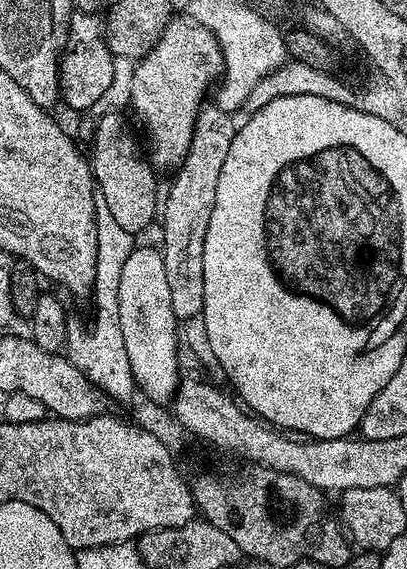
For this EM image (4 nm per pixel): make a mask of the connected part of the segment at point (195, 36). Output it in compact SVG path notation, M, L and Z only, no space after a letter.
M171 17L170 23L142 58L133 63L134 71L130 74L130 102L138 113L140 121L146 125L146 134L150 137L150 150L148 148L148 161L155 171L177 170L182 162L182 157L188 152L194 135L194 122L198 118L200 107L207 101L206 89L210 81L221 75L224 67L222 64L222 49L216 36L208 28L195 24L189 17Z

